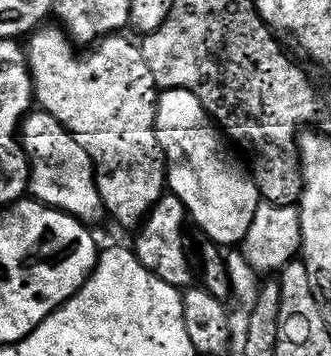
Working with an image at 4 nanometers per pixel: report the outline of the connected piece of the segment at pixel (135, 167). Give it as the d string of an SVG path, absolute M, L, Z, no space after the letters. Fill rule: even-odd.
M47 28L36 29L25 45L27 66L31 69L31 81L35 85L34 100L42 112L60 121L75 136L75 142L85 147L91 156L104 210L110 216L112 213L130 231L138 230L168 188L167 163L155 130L160 90L153 79L153 71L149 71L149 63L145 63L142 48L136 42L134 45L126 41L126 36L105 37L94 46L91 52L95 53L88 57L75 57L76 50L69 44L68 38L58 28Z

